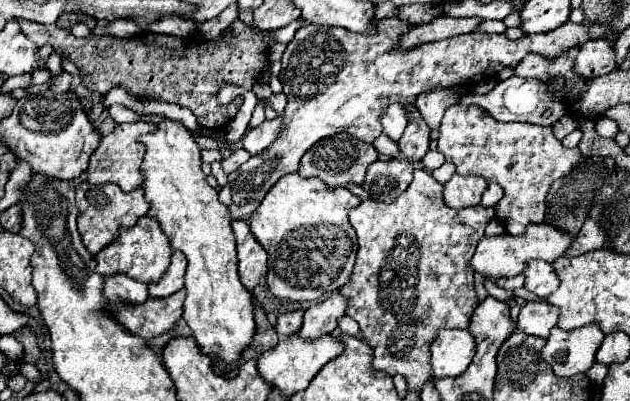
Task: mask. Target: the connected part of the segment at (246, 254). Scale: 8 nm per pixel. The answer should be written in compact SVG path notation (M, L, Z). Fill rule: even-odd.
M239 219L231 223L237 239L237 257L239 257L239 277L241 283L251 291L267 275L267 251L253 237L247 221Z

